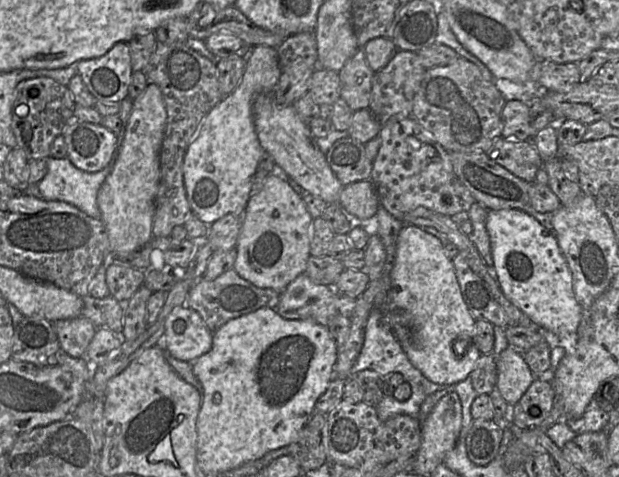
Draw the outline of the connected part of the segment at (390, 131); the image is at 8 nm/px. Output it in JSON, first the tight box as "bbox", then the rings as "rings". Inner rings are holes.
{"bbox":[370,114,465,221],"rings":[[[402,114],[391,117],[381,125],[380,138],[381,146],[373,160],[370,179],[381,206],[391,215],[403,221],[408,212],[420,206],[450,217],[465,211],[454,189],[456,175],[449,153],[413,117]],[[409,137],[418,140],[418,149],[408,144]]]}

